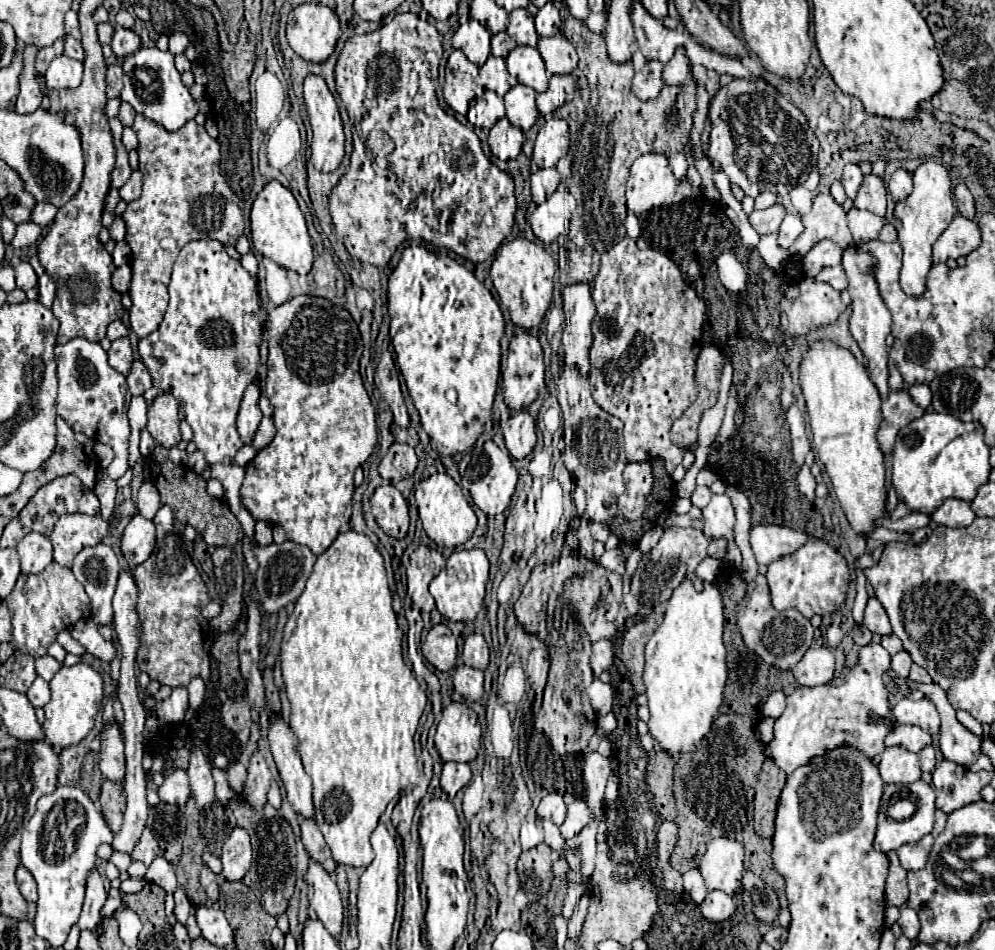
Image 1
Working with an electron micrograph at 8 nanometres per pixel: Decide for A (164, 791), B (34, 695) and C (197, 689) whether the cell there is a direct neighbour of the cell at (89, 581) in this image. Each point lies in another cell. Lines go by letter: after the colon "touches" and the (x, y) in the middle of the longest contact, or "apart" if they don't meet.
A: apart
B: apart
C: apart

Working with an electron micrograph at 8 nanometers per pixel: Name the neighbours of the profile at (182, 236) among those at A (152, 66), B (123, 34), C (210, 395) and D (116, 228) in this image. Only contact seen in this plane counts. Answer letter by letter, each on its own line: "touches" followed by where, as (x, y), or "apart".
A: touches (161, 125)
B: apart
C: touches (171, 275)
D: touches (125, 226)

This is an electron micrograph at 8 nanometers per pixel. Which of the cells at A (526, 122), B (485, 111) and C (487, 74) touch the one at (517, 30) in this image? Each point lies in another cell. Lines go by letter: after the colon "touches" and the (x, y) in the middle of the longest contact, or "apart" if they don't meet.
A: apart
B: apart
C: apart

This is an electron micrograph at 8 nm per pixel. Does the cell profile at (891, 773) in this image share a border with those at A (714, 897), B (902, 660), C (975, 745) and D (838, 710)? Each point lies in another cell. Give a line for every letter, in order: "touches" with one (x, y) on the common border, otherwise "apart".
A: apart
B: apart
C: apart
D: touches (880, 753)

